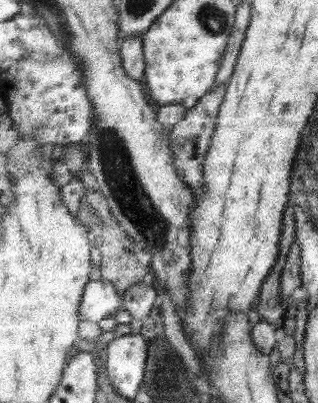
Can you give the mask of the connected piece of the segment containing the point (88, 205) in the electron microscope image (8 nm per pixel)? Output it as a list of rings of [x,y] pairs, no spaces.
[[[93,187],[90,189],[84,188],[79,211],[77,211],[74,217],[81,221],[83,225],[89,226],[90,231],[94,231],[94,245],[99,249],[101,256],[100,265],[98,266],[101,280],[112,283],[113,287],[117,289],[117,293],[121,296],[123,291],[127,290],[129,286],[133,286],[133,283],[137,283],[137,281],[143,279],[143,273],[145,273],[147,269],[141,269],[139,263],[137,263],[137,259],[131,257],[131,253],[127,251],[127,247],[134,247],[135,245],[131,245],[131,243],[127,241],[125,233],[117,227],[115,219],[105,221],[105,219],[101,219],[101,217],[97,217],[97,213],[93,213],[95,203],[91,203],[91,201],[87,202],[87,197],[93,197],[93,195],[97,195],[97,189]]]

